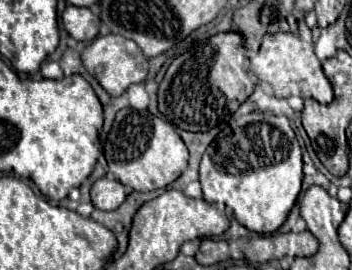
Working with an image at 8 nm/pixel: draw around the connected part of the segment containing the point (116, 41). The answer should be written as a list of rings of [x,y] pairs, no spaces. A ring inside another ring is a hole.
[[[101,35],[97,39],[93,39],[85,51],[83,51],[83,65],[89,71],[91,77],[95,77],[99,81],[99,85],[111,95],[111,97],[119,97],[125,93],[125,89],[133,83],[143,83],[147,77],[147,69],[149,63],[145,59],[145,55],[141,53],[139,45],[131,39],[125,39],[123,35]]]

